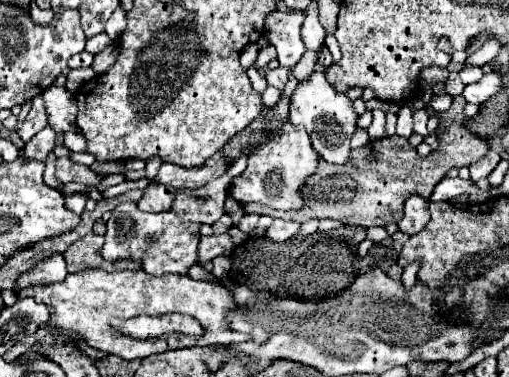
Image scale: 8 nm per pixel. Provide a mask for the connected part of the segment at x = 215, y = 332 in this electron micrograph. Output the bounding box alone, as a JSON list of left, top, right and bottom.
[17,269,247,359]

